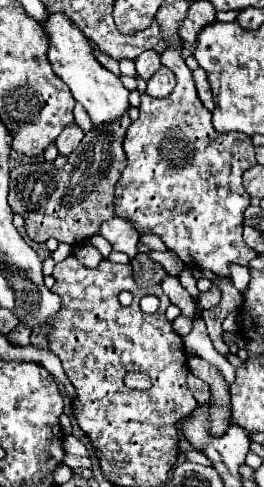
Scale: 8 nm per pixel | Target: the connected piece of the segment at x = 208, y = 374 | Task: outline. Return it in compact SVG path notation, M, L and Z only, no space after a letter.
M189 360L189 372L205 380L211 388L211 400L209 400L209 434L213 438L223 436L231 424L231 400L229 400L229 386L223 380L221 372L213 368L205 360Z

